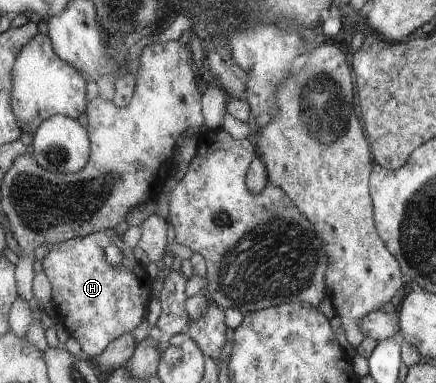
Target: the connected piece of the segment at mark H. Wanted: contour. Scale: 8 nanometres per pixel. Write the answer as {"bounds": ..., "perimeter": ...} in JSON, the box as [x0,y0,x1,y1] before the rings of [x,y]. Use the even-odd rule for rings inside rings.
{"bounds":[43,228,151,360],"perimeter":[[[115,228],[102,229],[83,237],[72,237],[71,239],[53,244],[50,251],[43,257],[43,273],[51,284],[50,300],[51,309],[64,326],[69,336],[74,338],[80,345],[83,356],[94,360],[109,342],[118,338],[125,332],[132,331],[146,314],[147,303],[151,294],[151,283],[146,270],[138,264],[138,260],[132,256],[132,248],[124,246],[120,240],[122,234]],[[115,244],[122,253],[122,258],[115,266],[108,265],[104,259],[104,247]]]}

